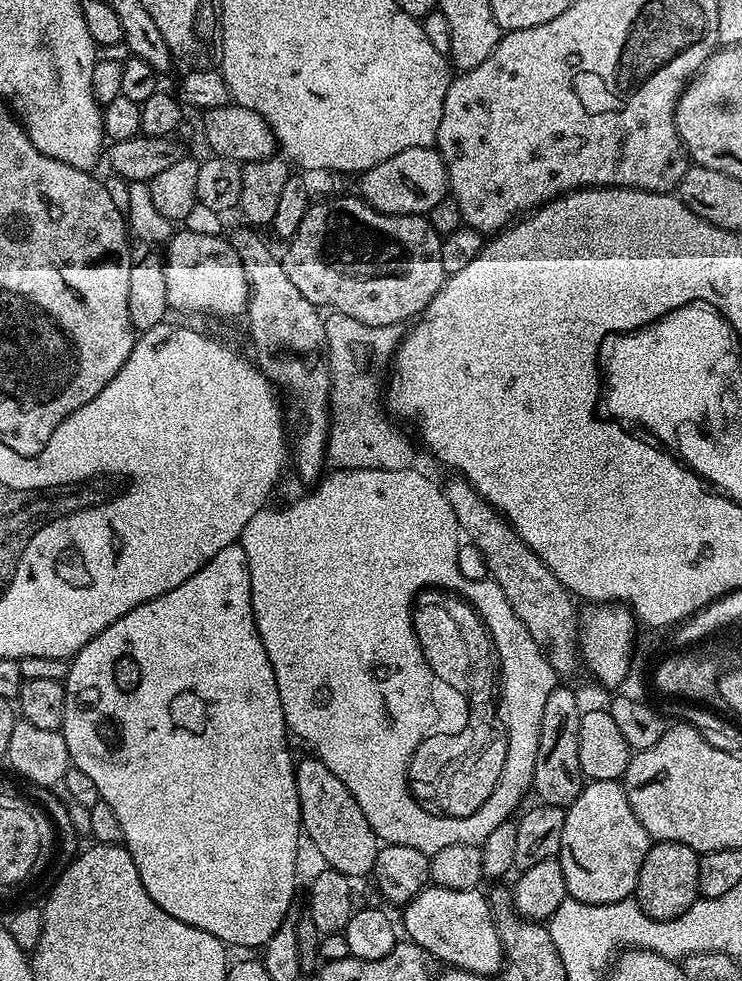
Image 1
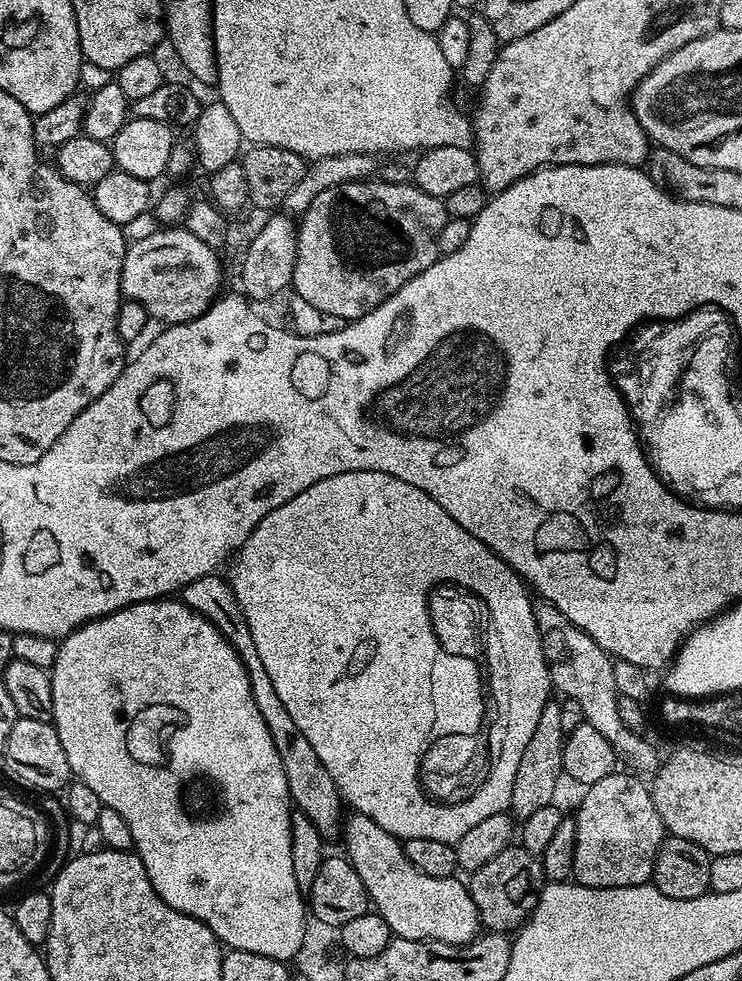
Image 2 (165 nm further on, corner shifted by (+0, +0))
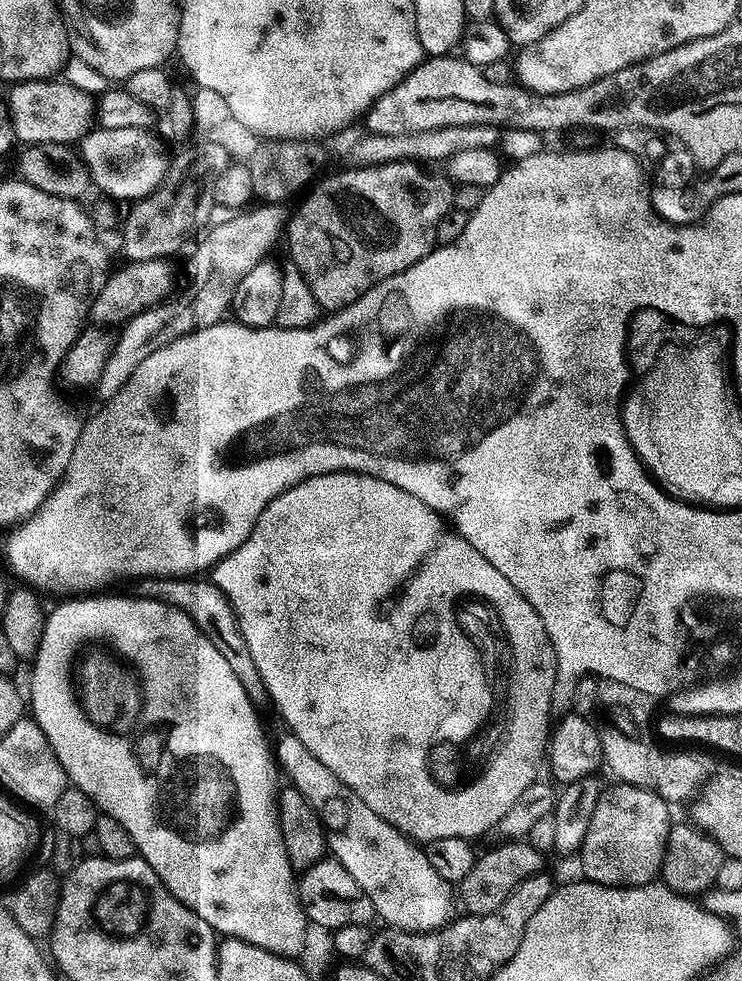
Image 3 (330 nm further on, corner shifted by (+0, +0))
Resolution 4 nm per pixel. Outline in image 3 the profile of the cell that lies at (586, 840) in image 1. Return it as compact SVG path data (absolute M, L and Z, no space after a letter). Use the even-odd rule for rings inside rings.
M619 782L613 783L613 788L605 787L598 798L598 806L594 806L594 818L590 818L590 830L586 830L586 838L584 845L580 848L578 859L580 859L580 868L585 877L591 880L593 884L605 884L608 888L637 888L643 884L651 884L660 876L660 867L664 861L664 847L668 841L668 830L670 827L670 819L668 820L668 812L670 805L658 794L648 792L645 788L638 786L630 786Z

